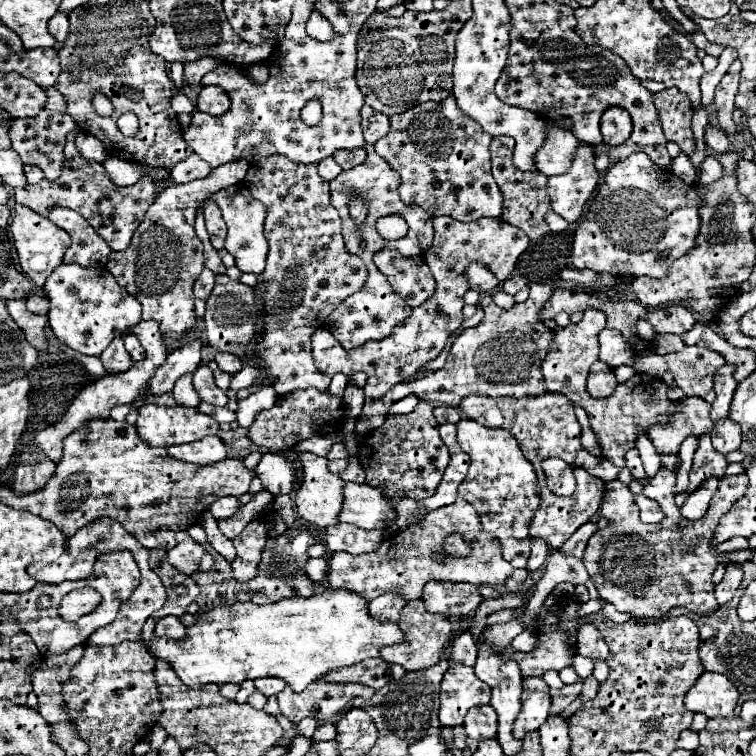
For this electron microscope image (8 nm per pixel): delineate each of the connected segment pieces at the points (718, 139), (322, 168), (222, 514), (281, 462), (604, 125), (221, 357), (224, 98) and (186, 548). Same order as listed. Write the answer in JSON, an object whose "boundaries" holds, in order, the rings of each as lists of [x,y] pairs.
{"boundaries":[[[[708,125],[704,139],[706,139],[706,145],[708,145],[714,153],[720,153],[720,155],[722,155],[722,153],[730,151],[730,139],[728,139],[728,135],[726,135],[722,129],[718,129],[718,127]]],[[[324,157],[324,159],[318,163],[318,173],[320,173],[320,177],[322,177],[324,181],[332,181],[332,179],[336,179],[340,171],[342,171],[340,165],[338,165],[332,157]]],[[[224,495],[224,497],[218,497],[212,505],[210,505],[210,513],[216,517],[216,519],[226,519],[230,515],[234,515],[234,511],[238,511],[240,505],[240,499],[234,497],[234,495]]],[[[264,455],[256,467],[256,475],[272,495],[290,493],[296,485],[294,461],[284,455]]],[[[608,107],[600,119],[600,131],[602,131],[604,143],[620,145],[632,133],[632,119],[622,107]]],[[[216,353],[216,359],[218,367],[226,373],[236,373],[242,369],[242,359],[236,357],[236,355],[230,355],[230,353]]],[[[202,87],[198,95],[198,111],[210,115],[222,115],[230,109],[230,97],[220,87]]],[[[178,531],[176,545],[168,551],[168,563],[176,567],[180,573],[192,575],[200,569],[200,561],[206,555],[206,549],[196,543],[186,531]]]]}

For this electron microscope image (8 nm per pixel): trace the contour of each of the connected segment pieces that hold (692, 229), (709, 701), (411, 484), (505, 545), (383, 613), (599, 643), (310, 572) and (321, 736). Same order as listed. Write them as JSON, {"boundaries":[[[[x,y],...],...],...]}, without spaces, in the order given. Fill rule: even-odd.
{"boundaries":[[[[634,153],[614,163],[588,203],[584,219],[578,223],[572,243],[572,265],[610,273],[612,277],[658,277],[670,271],[670,263],[694,249],[700,231],[702,193],[708,183],[722,179],[722,165],[716,157],[706,157],[700,165],[698,183],[686,185],[670,169],[662,169],[648,155]]],[[[704,671],[686,693],[686,707],[706,717],[726,717],[734,711],[738,697],[740,693],[730,679],[720,673]]],[[[420,401],[412,413],[388,417],[382,427],[366,433],[358,443],[358,461],[366,471],[366,483],[374,487],[386,483],[392,499],[402,495],[412,499],[434,495],[450,461],[450,453],[446,451],[438,429],[440,423],[434,417],[434,407]]],[[[462,419],[458,423],[458,443],[470,455],[470,469],[458,487],[462,499],[474,505],[480,515],[482,529],[492,533],[502,545],[502,557],[516,569],[526,569],[530,557],[530,519],[540,505],[538,477],[532,463],[522,455],[518,441],[506,429],[490,429]]],[[[386,591],[386,593],[378,595],[378,599],[374,599],[370,603],[370,613],[374,617],[380,617],[380,619],[398,621],[400,611],[402,611],[404,605],[406,605],[406,599],[402,599],[402,595],[398,595],[396,591]]],[[[582,623],[582,627],[576,633],[578,637],[578,653],[590,659],[606,659],[608,657],[608,645],[602,639],[600,631],[594,627],[594,623]]],[[[326,557],[308,559],[308,563],[306,563],[306,575],[308,575],[312,581],[322,581],[322,579],[326,577],[326,571],[328,571],[328,561],[326,561]]],[[[322,723],[312,737],[312,741],[326,741],[326,739],[336,739],[336,727],[332,723]]]]}

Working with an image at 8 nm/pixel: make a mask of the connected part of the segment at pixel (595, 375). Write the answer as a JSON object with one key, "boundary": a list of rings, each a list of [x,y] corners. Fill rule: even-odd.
{"boundary":[[[596,361],[590,367],[590,375],[588,375],[588,393],[594,399],[606,399],[614,393],[618,381],[614,375],[614,369],[602,361]]]}

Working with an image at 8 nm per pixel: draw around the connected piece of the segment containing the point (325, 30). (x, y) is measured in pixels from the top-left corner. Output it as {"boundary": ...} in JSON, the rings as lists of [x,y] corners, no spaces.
{"boundary":[[[318,11],[312,12],[306,24],[306,31],[310,37],[318,39],[318,41],[330,41],[332,39],[332,27],[330,21],[323,17]]]}

